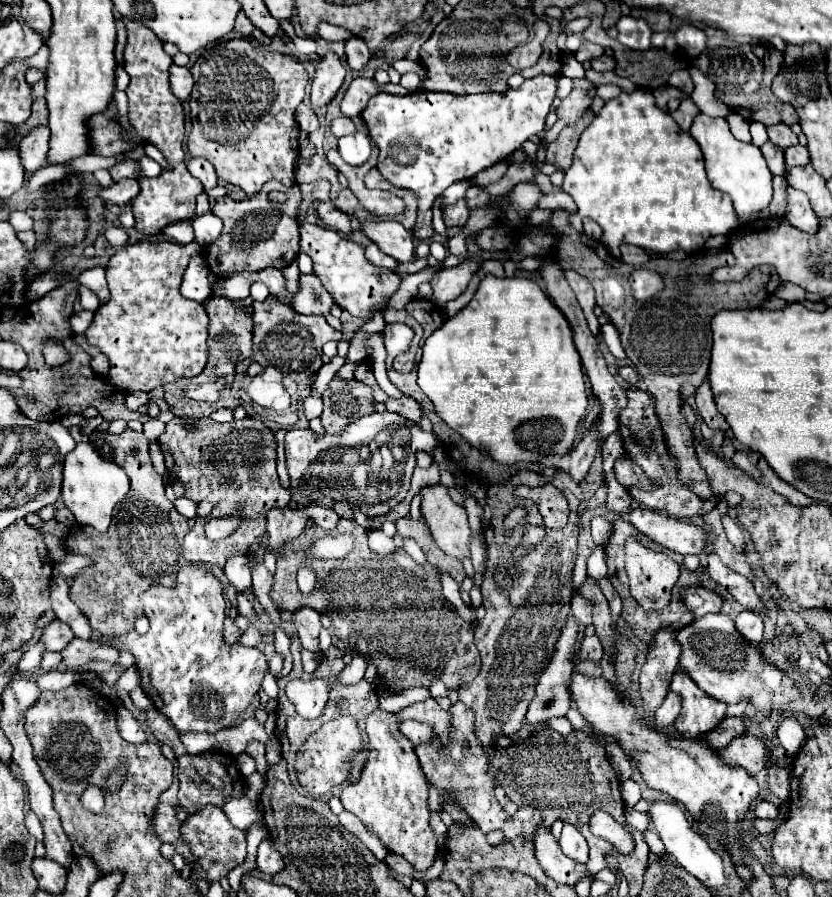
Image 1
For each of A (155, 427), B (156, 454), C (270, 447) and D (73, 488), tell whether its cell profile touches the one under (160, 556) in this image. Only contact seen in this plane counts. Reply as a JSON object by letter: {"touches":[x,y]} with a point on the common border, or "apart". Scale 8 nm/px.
{"A":{"touches":[146,436]},"B":{"touches":[152,463]},"C":{"touches":[181,544]},"D":{"touches":[117,504]}}

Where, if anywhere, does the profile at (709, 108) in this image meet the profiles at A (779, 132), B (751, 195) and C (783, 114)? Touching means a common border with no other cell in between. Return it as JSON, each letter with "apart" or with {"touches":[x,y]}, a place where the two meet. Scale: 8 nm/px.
{"A":"apart","B":{"touches":[712,116]},"C":{"touches":[722,101]}}

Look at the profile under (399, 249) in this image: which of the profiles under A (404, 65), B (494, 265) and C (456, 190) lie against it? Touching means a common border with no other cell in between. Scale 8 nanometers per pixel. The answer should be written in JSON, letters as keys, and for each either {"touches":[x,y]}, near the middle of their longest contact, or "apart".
{"A":"apart","B":"apart","C":"apart"}

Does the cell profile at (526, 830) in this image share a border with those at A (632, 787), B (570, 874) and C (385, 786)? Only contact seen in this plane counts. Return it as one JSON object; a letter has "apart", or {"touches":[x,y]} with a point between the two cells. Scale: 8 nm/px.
{"A":{"touches":[621,795]},"B":{"touches":[535,830]},"C":{"touches":[420,765]}}

